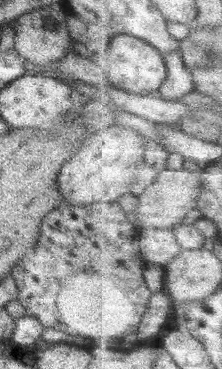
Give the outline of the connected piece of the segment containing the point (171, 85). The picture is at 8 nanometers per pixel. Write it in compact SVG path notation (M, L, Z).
M181 51L166 55L166 60L169 65L169 79L159 94L168 101L181 101L184 96L197 90L194 73L188 69Z

